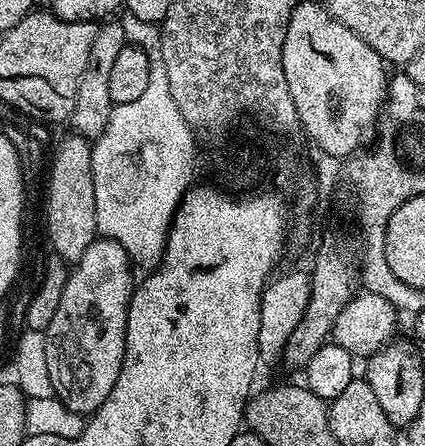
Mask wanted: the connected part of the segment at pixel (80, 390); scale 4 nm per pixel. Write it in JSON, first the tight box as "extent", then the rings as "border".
{"extent":[45,237,133,414],"border":[[[96,237],[95,242],[85,250],[85,256],[81,256],[81,260],[70,267],[65,292],[61,292],[61,304],[57,307],[53,320],[49,320],[49,328],[45,331],[45,355],[46,367],[49,368],[55,389],[54,397],[63,402],[65,408],[78,414],[94,414],[105,396],[113,392],[113,384],[117,384],[125,356],[125,332],[133,289],[131,273],[133,267],[125,248],[121,248],[121,244],[117,244],[112,238]]]}

